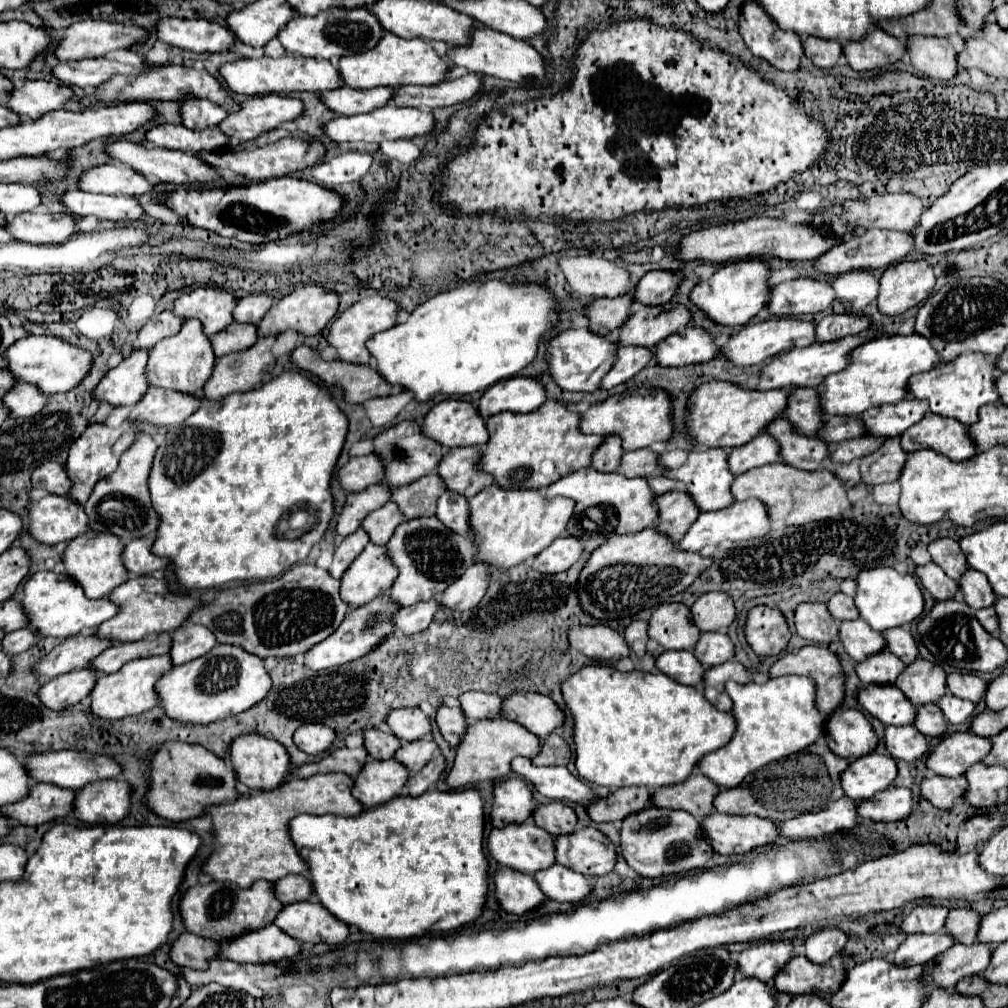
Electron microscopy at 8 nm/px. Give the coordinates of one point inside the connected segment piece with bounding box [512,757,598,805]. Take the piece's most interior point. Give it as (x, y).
(557, 783)

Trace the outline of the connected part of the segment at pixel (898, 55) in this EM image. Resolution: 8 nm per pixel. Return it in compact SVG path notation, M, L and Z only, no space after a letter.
M874 29L862 41L850 41L844 45L844 57L854 71L878 71L898 63L904 55L906 43L882 29Z

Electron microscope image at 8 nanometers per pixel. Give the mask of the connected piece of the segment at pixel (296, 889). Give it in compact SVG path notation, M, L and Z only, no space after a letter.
M286 875L282 881L274 883L274 893L284 905L308 901L312 897L312 881L304 875Z

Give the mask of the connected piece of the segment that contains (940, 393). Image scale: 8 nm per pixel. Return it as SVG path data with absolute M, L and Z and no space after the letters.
M962 353L954 361L938 365L926 373L918 373L908 379L908 393L916 399L926 399L930 411L940 417L952 417L962 425L972 425L978 421L978 409L986 403L996 403L998 393L994 389L996 365L992 359L982 357L982 353Z

